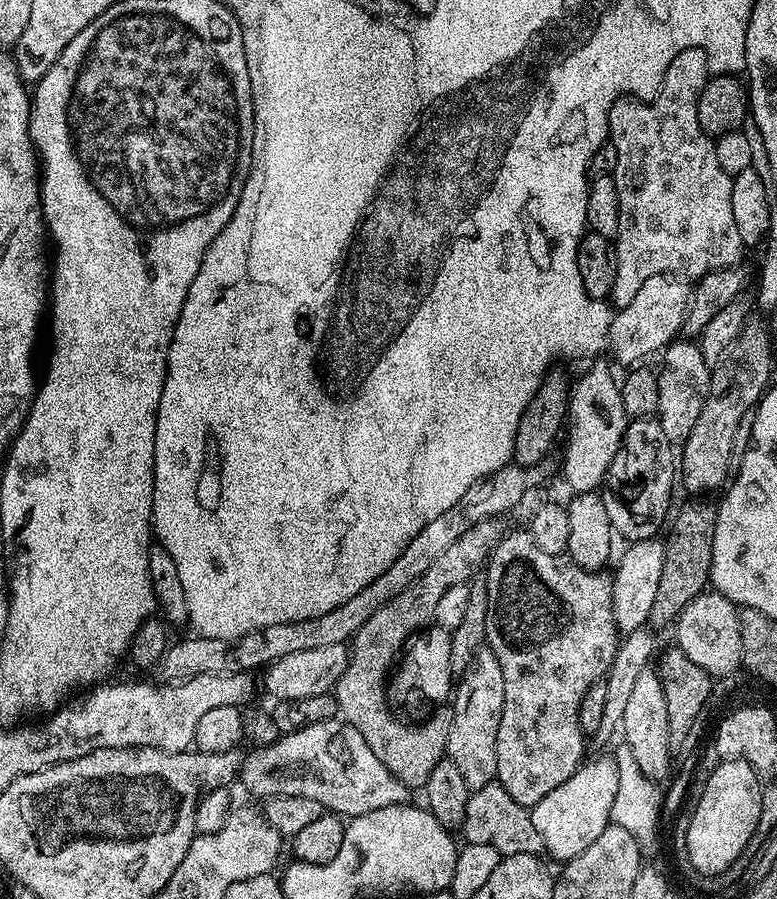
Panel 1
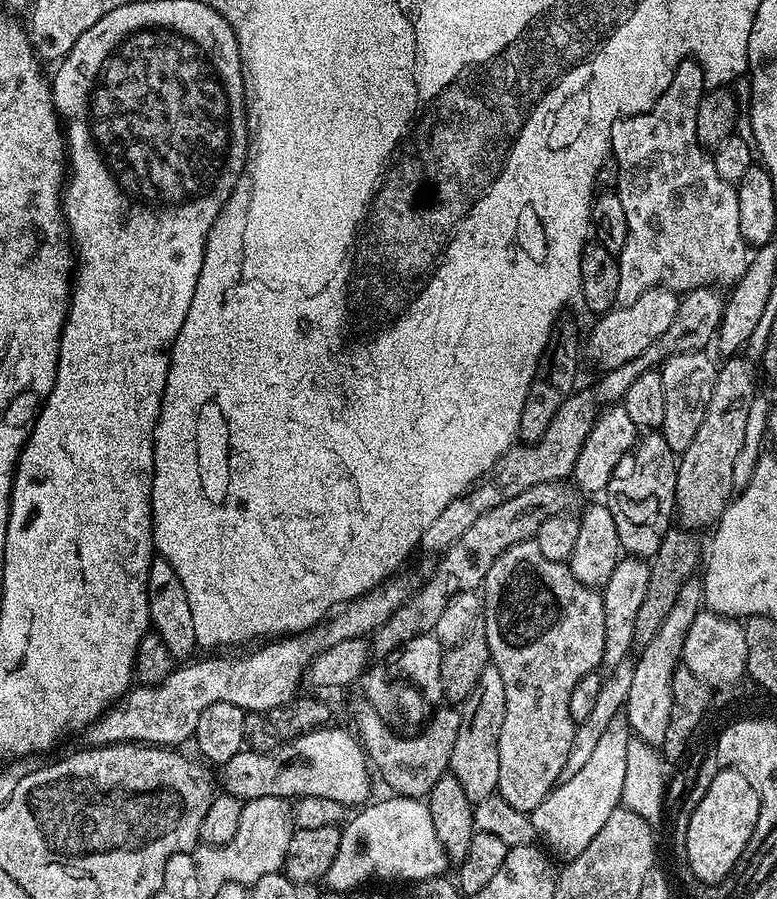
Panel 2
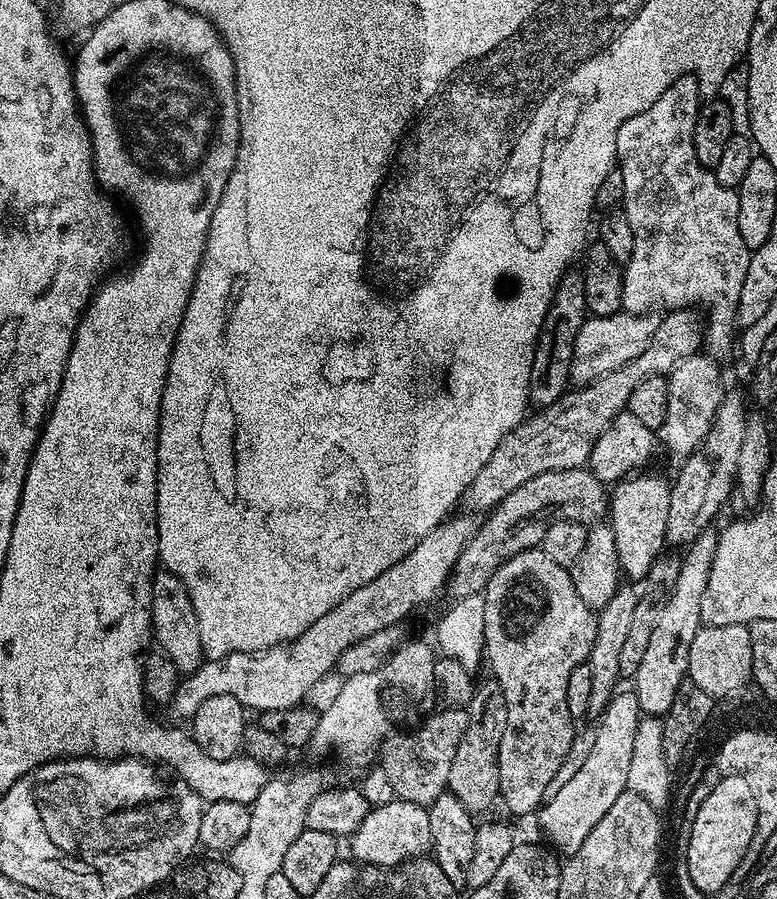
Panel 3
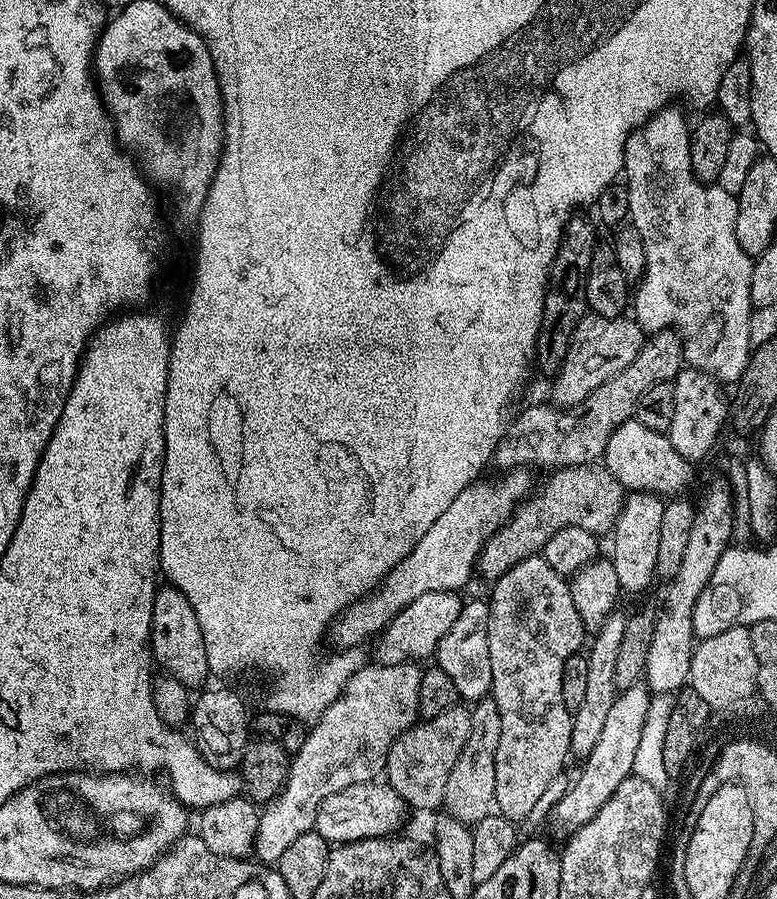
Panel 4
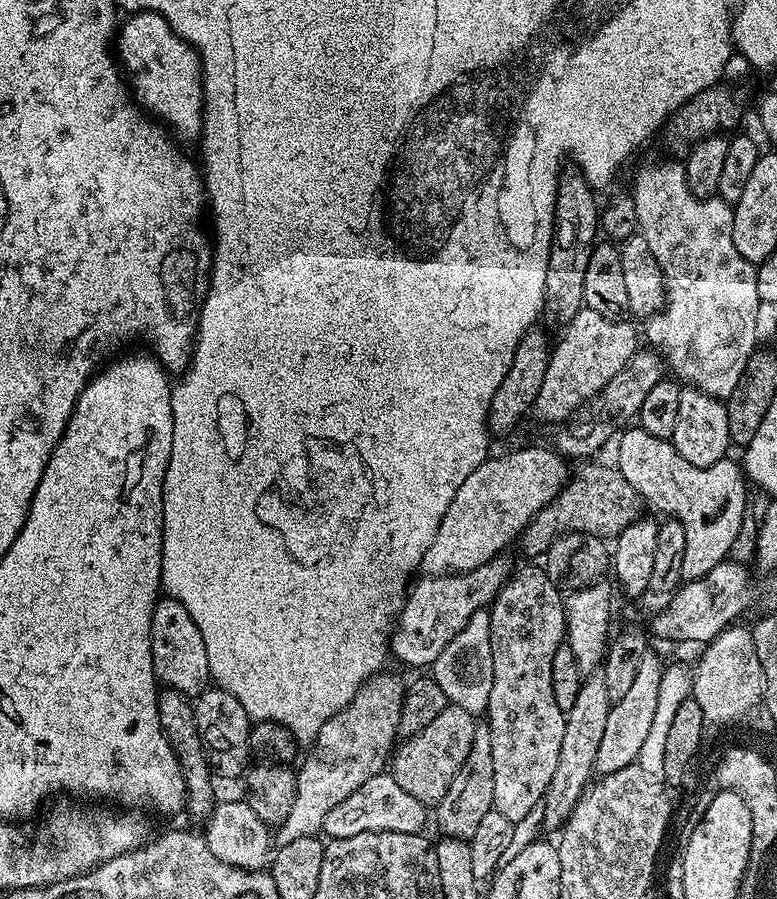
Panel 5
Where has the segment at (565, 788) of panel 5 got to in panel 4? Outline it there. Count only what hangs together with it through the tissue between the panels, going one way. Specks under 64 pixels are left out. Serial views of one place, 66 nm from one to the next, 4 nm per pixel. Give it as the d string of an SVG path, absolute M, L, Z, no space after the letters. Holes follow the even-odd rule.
M623 611L611 612L602 622L602 626L595 629L593 638L586 648L588 661L586 662L586 695L582 697L582 706L572 714L572 733L570 734L571 755L579 758L588 757L594 746L598 745L598 738L605 728L605 719L609 716L610 706L613 706L617 698L617 690L614 686L614 665L616 655L622 643L622 634L626 631L628 616Z

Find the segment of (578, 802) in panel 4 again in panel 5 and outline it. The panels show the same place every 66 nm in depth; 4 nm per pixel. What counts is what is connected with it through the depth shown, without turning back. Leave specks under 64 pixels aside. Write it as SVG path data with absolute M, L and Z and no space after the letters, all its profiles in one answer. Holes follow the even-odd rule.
M648 651L638 665L637 677L624 698L613 703L610 715L606 718L605 732L602 734L598 756L595 758L595 771L599 775L613 773L628 764L635 763L642 750L643 740L647 737L651 723L654 722L655 707L658 706L658 691L661 686L661 674L664 662L656 656L655 651Z

